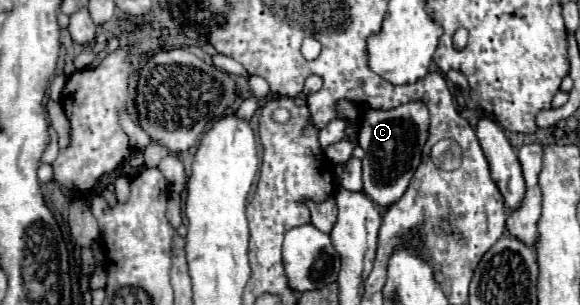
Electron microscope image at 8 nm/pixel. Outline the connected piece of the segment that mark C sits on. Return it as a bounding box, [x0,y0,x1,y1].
[358,102,428,208]

